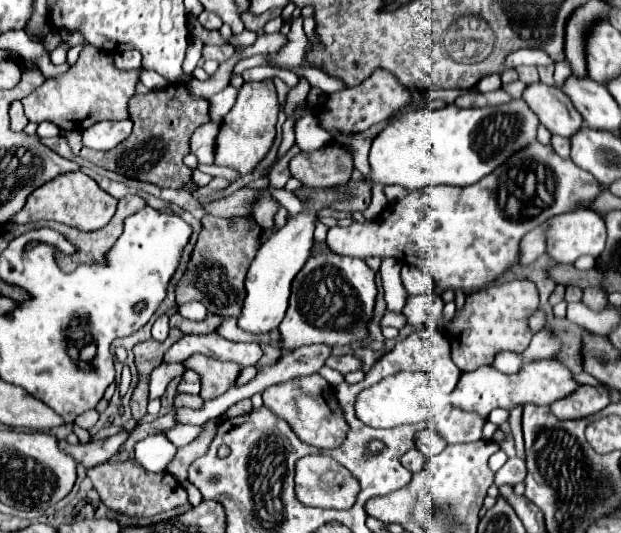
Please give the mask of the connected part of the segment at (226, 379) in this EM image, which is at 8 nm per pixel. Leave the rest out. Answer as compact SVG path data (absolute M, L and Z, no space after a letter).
M194 354L186 360L186 368L192 368L202 378L202 400L214 400L236 384L240 368L234 362L222 362L208 356Z

